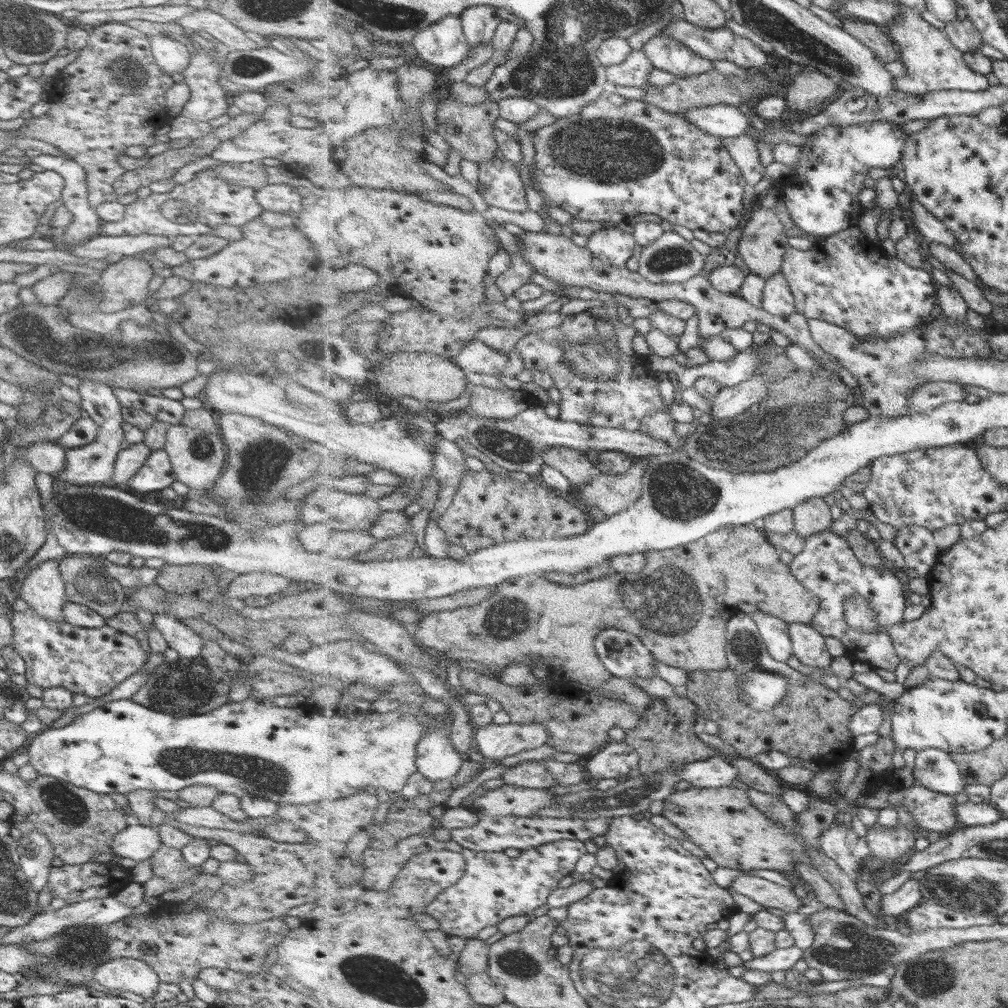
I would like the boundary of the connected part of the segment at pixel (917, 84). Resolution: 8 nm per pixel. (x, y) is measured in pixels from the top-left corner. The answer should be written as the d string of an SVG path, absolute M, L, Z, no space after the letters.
M901 4L903 16L891 22L889 26L883 26L880 30L899 46L901 52L900 62L907 67L907 74L897 77L895 89L909 94L927 94L939 90L969 90L979 92L989 89L987 76L977 74L965 64L964 53L949 40L947 32L931 26L921 14L917 14L913 8L907 8Z

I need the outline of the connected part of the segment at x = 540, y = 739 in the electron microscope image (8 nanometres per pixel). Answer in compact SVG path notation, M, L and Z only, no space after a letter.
M489 723L476 730L477 749L485 758L499 761L523 750L533 750L550 742L550 732L541 723Z

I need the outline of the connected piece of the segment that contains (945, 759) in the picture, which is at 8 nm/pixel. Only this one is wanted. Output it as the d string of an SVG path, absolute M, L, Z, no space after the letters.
M923 749L915 756L913 777L916 784L935 792L956 795L965 790L965 779L950 753L939 749Z

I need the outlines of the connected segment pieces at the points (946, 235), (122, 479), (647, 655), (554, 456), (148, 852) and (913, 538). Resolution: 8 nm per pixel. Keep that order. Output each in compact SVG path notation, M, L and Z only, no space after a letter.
M913 199L908 208L911 214L910 220L926 240L950 246L958 252L956 234L953 234L944 222L929 212L917 199Z
M142 442L135 443L127 449L119 450L113 463L111 485L126 489L127 483L135 476L150 452L150 448Z
M605 629L596 639L596 651L615 677L630 681L636 676L653 678L655 655L635 634L622 629Z
M567 447L548 448L542 452L544 464L560 470L576 489L593 481L598 475L595 465L580 450Z
M134 821L112 838L110 847L111 853L119 858L131 858L137 862L149 859L160 844L156 827L141 825Z
M918 525L897 529L893 545L906 563L902 570L904 577L927 578L941 557L933 532Z

